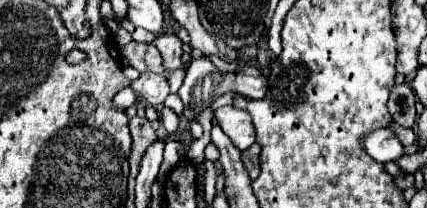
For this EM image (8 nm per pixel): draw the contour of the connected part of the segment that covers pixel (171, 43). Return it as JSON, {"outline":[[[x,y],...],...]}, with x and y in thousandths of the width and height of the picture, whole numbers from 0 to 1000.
{"outline":[[[375,168],[375,178],[361,188],[361,216],[379,255],[384,322],[389,322],[393,351],[407,341],[407,332],[417,332],[426,313],[426,293],[422,293],[426,197],[412,168]]]}

